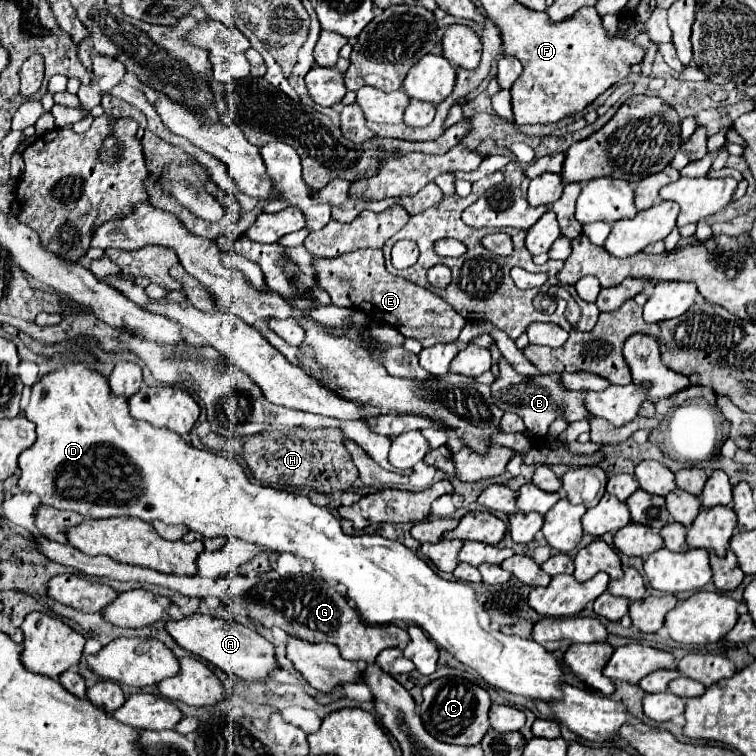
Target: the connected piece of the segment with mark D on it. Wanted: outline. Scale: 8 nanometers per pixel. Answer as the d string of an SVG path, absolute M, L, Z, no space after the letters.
M70 363L64 369L50 373L36 385L32 385L26 405L26 417L36 425L36 443L18 459L18 467L22 471L18 487L24 493L38 495L42 505L76 511L84 515L84 519L108 519L118 515L138 517L146 523L160 519L166 525L186 525L188 529L202 533L204 537L234 535L248 543L266 547L274 553L298 555L314 563L316 577L344 585L348 599L360 611L364 621L372 625L406 621L422 627L422 631L438 647L450 651L460 663L474 669L488 685L506 693L544 703L560 701L564 697L564 673L556 657L532 639L494 631L490 627L488 613L476 601L474 589L468 583L442 579L434 573L432 567L428 567L426 561L418 559L408 547L398 541L390 541L380 535L348 537L342 533L338 519L326 507L312 505L308 497L252 483L236 461L224 455L196 449L168 429L132 419L128 413L128 399L114 397L110 393L108 381L100 373L92 373L86 365Z

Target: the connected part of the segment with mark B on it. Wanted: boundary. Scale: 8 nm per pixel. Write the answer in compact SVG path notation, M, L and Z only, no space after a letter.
M506 359L498 361L498 369L500 375L496 377L496 381L492 383L492 401L510 413L516 413L524 419L526 429L532 435L544 437L548 431L548 425L562 415L566 421L580 421L586 419L588 411L584 407L584 391L566 391L560 385L560 377L558 375L538 375L538 377L522 377L518 375L510 363L506 363Z

